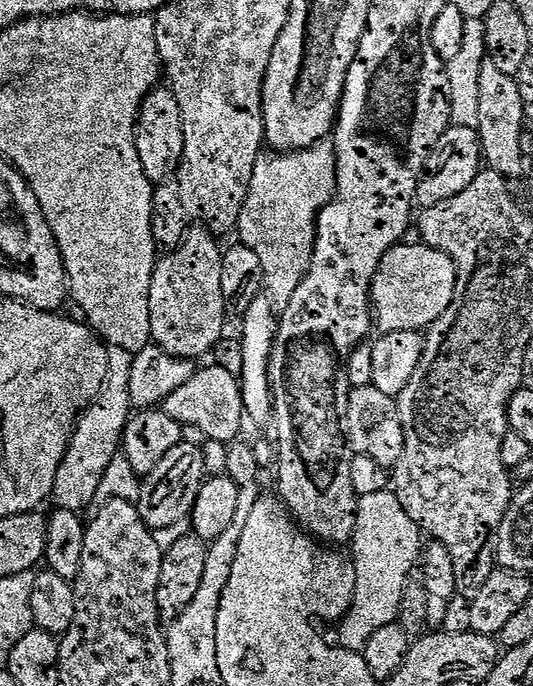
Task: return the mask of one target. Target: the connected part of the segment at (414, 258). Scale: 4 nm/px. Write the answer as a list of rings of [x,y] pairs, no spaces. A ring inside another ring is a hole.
[[[423,242],[416,244],[397,243],[379,257],[380,269],[372,280],[372,308],[376,311],[376,324],[381,333],[412,332],[416,328],[427,329],[436,323],[444,314],[445,308],[452,303],[454,295],[453,277],[448,277],[450,257],[447,252],[440,252],[437,248],[429,248]]]

